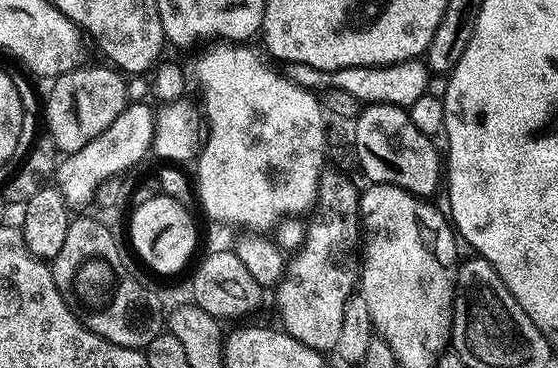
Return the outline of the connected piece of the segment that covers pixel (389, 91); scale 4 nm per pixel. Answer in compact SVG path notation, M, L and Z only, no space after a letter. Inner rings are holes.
M420 58L408 59L402 63L392 63L382 67L352 67L351 69L335 69L324 71L315 69L315 65L299 65L290 63L287 67L287 74L295 85L314 93L326 93L333 90L342 90L351 93L351 96L358 99L362 105L371 103L382 103L408 109L419 101L429 90L429 79L431 73Z

